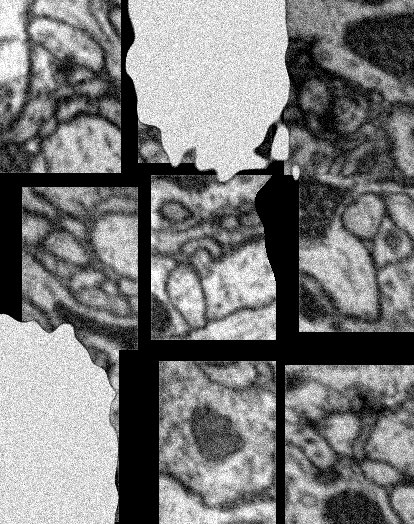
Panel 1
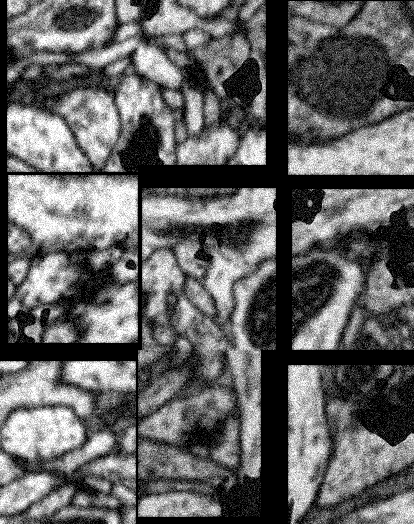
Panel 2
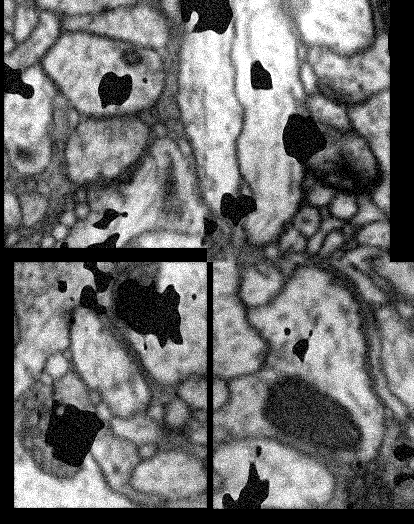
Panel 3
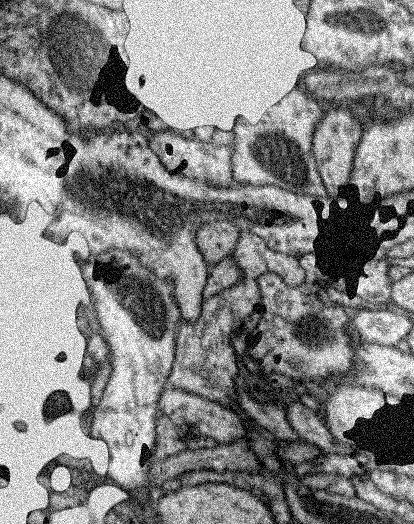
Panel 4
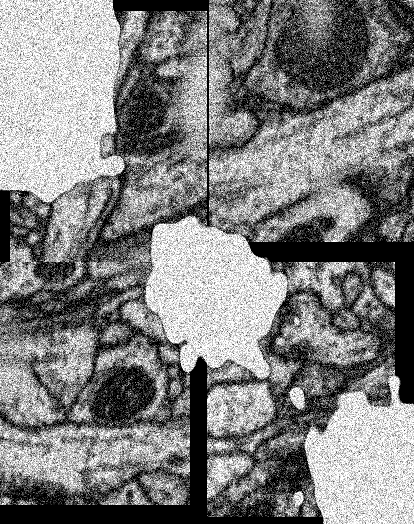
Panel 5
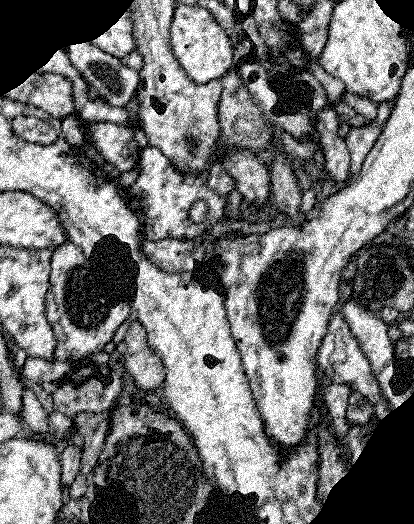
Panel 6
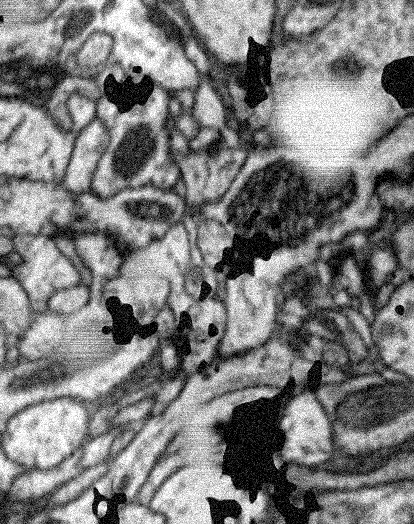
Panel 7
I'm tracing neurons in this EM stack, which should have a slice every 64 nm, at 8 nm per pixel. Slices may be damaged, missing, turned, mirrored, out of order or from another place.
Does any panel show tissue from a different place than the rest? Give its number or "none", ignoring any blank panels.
3

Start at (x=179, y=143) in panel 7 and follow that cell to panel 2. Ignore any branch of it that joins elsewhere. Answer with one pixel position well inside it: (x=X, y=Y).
(x=213, y=148)

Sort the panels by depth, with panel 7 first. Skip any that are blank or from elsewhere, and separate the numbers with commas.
7, 1, 4, 2, 5, 6

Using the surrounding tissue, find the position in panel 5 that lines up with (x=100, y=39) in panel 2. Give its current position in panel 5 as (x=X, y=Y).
(x=80, y=288)

